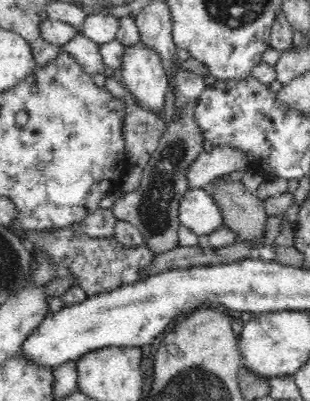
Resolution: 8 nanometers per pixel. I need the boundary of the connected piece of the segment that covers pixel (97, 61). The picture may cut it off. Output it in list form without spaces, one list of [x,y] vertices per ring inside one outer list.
[[[82,32],[74,40],[63,46],[63,49],[76,60],[83,71],[90,75],[103,73],[105,65],[100,55],[100,46],[87,39]]]

